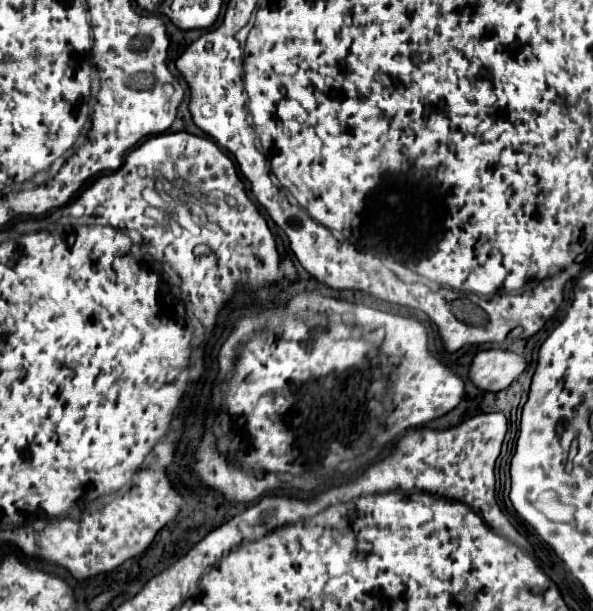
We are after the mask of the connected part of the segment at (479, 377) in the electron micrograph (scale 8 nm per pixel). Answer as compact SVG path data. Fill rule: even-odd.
M503 349L479 351L469 367L469 379L479 391L499 393L507 389L525 369L525 359Z

